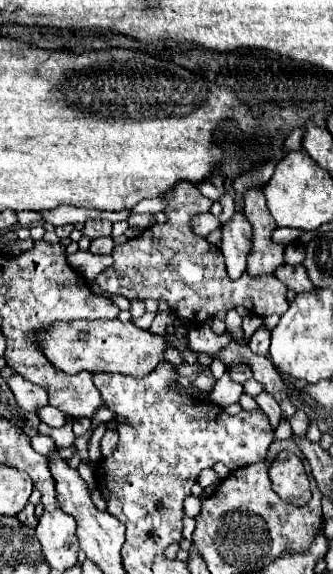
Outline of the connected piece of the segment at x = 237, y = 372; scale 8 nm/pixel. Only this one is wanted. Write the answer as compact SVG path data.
M248 363L228 365L228 375L230 375L232 381L236 381L236 383L246 383L248 379L252 379L252 367L250 367Z

